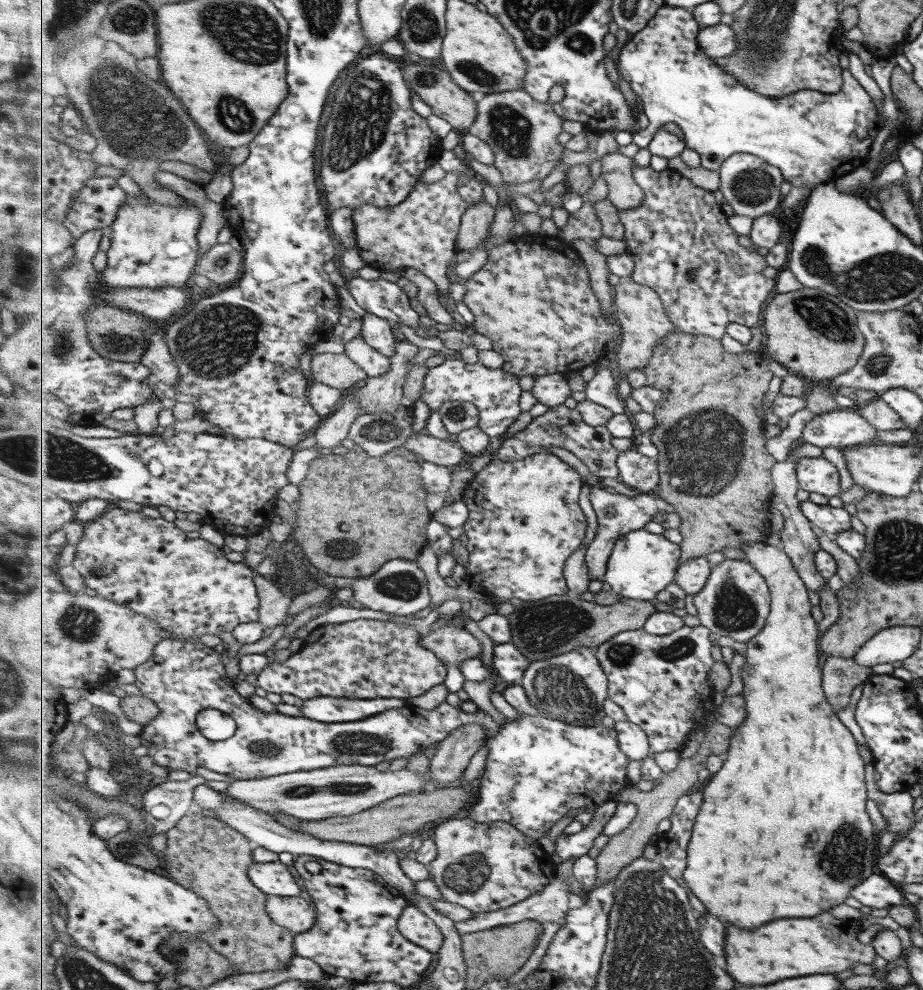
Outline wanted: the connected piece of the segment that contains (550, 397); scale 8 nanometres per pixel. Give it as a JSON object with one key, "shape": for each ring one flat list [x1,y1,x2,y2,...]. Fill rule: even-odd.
{"shape":[[555,373,538,377,531,391,538,402,547,407,554,407,565,404,573,390,564,373]]}

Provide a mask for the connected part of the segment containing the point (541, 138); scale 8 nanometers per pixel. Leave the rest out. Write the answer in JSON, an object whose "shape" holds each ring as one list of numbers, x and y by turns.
{"shape":[[510,90,505,92,496,92,493,94,478,96,478,116,469,133,473,136,482,138,492,146,496,154,494,166,501,172,501,176,508,184,523,184,531,180,540,180,547,178,559,162,563,162,563,152,566,145,557,142,559,134,564,132,564,119,555,113,552,104,542,103,535,100,529,92]]}

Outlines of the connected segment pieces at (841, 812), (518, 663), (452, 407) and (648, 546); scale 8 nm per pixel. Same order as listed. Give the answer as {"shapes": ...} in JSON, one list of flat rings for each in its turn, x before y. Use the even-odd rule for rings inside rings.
{"shapes":[[[765,542,755,544,742,544,742,551,746,559,754,564,770,585,772,595,772,608,763,630,747,643,745,664,740,669,740,678,744,684,741,692,746,700,748,712,745,722,734,729,731,746,725,752,723,768,712,775,710,781,704,786,702,793,704,801,701,805,693,836,688,844,688,867,682,878,691,892,703,900,703,904,721,920,739,924,741,928,759,928,777,918,811,918,815,914,825,913,833,906,841,904,844,898,850,896,850,888,865,880,873,874,873,865,876,859,877,834,866,813,866,782,865,774,868,773,868,761,861,760,859,750,855,746,853,736,849,730,833,716,831,705,825,700,821,688,821,668,817,658,817,626,815,620,809,616,809,600,807,600,806,586,793,564,792,558,784,549,769,546]],[[511,640,508,643,494,646,493,666,505,681,517,685,530,666,530,660]],[[449,401,439,409,442,422,451,437,464,430,480,426,480,410,467,401]],[[643,528,617,539,604,580,611,586,611,590,621,597,639,601,658,599,659,592,663,592,670,584,675,583,681,560,681,544,675,544,665,536,651,533,647,528]]]}

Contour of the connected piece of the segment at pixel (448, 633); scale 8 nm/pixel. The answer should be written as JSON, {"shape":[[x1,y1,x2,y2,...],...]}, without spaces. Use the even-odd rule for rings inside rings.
{"shape":[[448,618,448,624,439,630,420,636,420,645,435,653,446,663,448,669,445,686,449,692,459,692,466,678,462,671,462,662,469,657,480,657,483,644,457,623,459,618]]}

